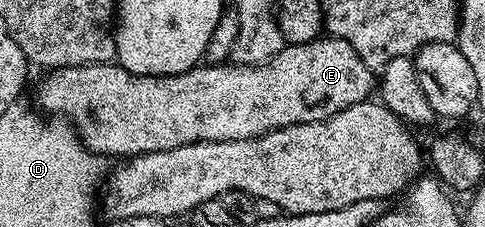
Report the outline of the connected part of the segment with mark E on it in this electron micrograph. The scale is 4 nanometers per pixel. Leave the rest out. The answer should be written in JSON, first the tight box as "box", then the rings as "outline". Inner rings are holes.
{"box":[36,34,374,158],"outline":[[[327,34],[306,42],[305,44],[289,44],[284,47],[274,58],[270,58],[267,64],[238,64],[225,62],[223,64],[210,64],[197,66],[177,76],[135,76],[130,70],[126,70],[119,62],[107,64],[83,64],[82,66],[70,66],[69,68],[53,68],[47,73],[48,76],[40,84],[36,92],[36,100],[48,112],[57,112],[57,117],[70,122],[81,144],[89,152],[96,155],[111,158],[131,158],[146,152],[161,152],[187,144],[197,144],[200,140],[245,140],[251,136],[260,136],[263,132],[271,132],[274,128],[285,128],[291,124],[305,124],[306,122],[318,122],[338,114],[355,104],[363,104],[369,99],[368,96],[374,92],[374,72],[366,67],[358,58],[358,54],[345,40],[339,40],[336,36]]]}

